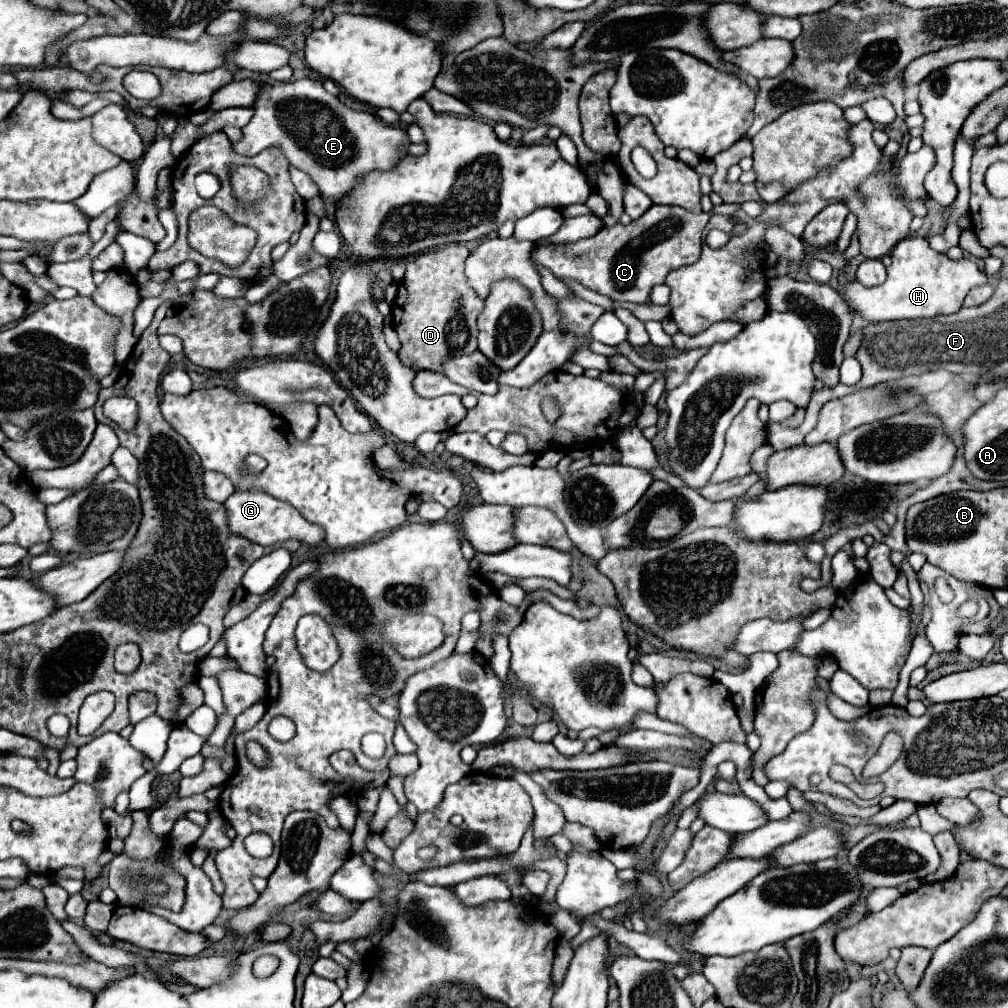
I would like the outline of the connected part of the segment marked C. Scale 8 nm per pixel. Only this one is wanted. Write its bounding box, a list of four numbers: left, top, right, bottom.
[532,206,708,304]

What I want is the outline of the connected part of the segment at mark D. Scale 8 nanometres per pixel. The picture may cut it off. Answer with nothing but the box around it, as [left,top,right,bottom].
[392,244,484,374]

